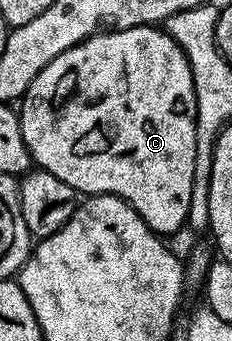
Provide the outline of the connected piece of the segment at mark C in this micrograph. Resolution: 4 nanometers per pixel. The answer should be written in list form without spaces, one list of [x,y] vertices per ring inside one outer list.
[[[137,25],[132,31],[98,31],[87,41],[80,41],[76,47],[63,51],[61,57],[51,59],[31,83],[24,97],[20,98],[19,116],[23,143],[29,148],[30,158],[40,168],[51,171],[55,179],[71,183],[71,187],[81,195],[110,193],[112,197],[121,197],[147,223],[147,227],[158,235],[173,233],[176,229],[184,230],[188,219],[188,208],[191,207],[191,187],[195,170],[196,153],[196,91],[192,79],[188,57],[167,32],[159,31],[157,25]]]

